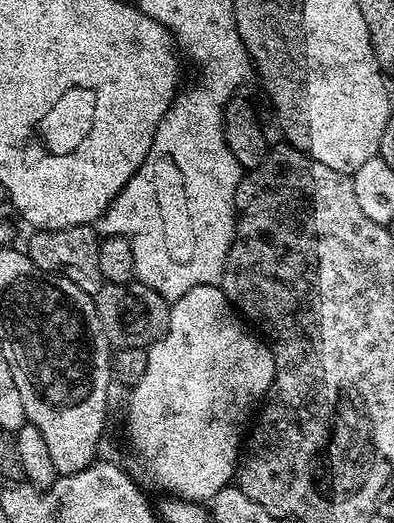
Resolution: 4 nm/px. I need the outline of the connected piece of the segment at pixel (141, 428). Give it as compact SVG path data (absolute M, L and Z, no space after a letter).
M219 285L190 288L190 292L186 292L182 297L175 299L171 303L168 311L168 331L154 345L148 347L146 376L142 376L142 380L138 380L138 384L131 387L130 394L132 394L132 399L128 402L128 438L132 441L132 450L140 457L140 462L144 465L145 472L162 489L168 490L164 492L177 498L182 498L185 502L207 503L223 486L227 486L233 481L242 453L242 434L240 438L240 429L243 428L244 421L248 417L250 417L249 419L253 417L254 407L257 403L272 389L272 381L274 380L276 369L274 368L271 349L267 341L261 340L259 337L256 339L247 328L249 329L238 317L237 311Z

